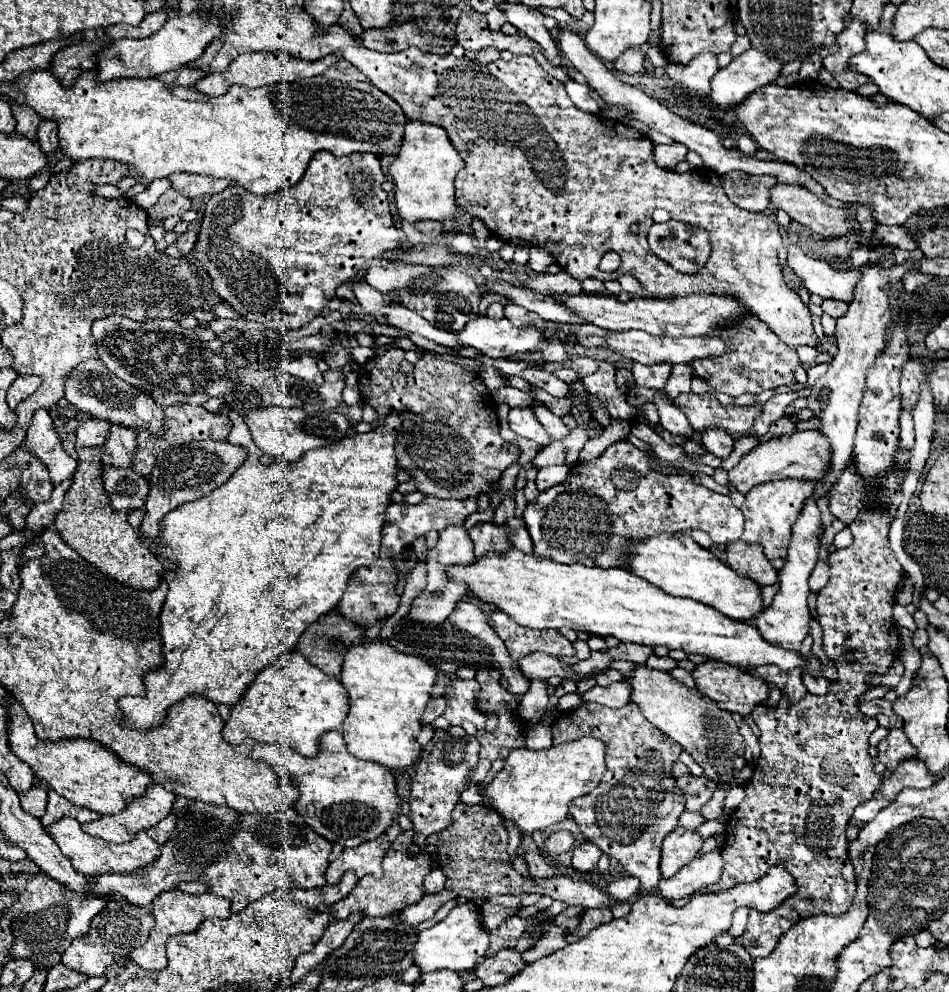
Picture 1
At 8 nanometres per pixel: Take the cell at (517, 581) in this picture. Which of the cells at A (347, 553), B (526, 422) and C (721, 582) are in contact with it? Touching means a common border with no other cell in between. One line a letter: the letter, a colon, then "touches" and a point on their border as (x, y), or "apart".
A: apart
B: apart
C: touches (682, 596)

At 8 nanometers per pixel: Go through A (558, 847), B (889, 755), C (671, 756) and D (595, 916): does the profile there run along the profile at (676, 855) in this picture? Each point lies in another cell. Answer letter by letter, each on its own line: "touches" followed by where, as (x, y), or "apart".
A: apart
B: apart
C: touches (661, 851)
D: apart

